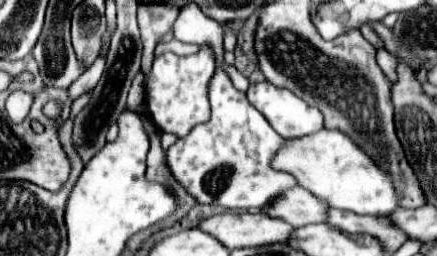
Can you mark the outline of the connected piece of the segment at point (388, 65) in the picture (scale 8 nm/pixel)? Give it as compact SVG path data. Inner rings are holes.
M378 48L376 60L378 60L378 66L382 68L382 72L384 72L390 80L394 80L394 78L396 78L396 64L398 64L398 60L396 60L392 54L386 54L384 48Z

